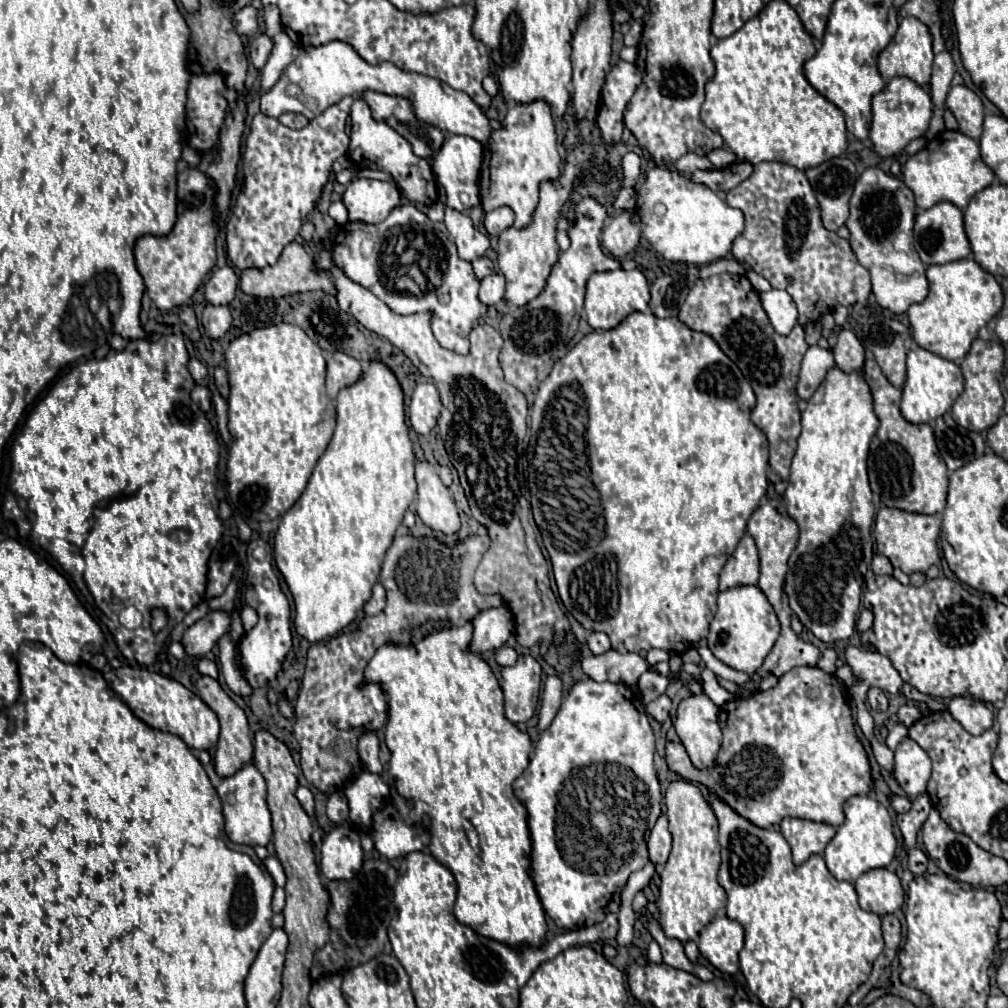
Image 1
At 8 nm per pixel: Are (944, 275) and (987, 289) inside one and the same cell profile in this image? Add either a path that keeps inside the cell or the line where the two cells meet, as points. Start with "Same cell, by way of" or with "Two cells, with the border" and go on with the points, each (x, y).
Same cell, by way of (966, 281)

